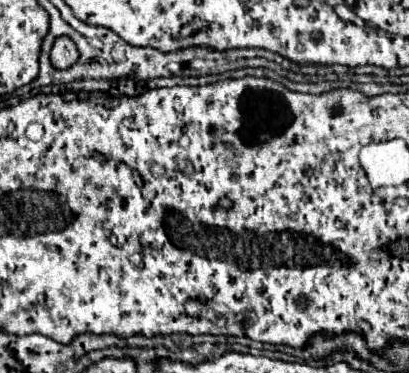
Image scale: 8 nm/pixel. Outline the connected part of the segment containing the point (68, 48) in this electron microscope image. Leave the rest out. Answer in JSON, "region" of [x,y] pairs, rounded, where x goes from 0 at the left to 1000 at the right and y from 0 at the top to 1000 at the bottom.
{"region":[[[147,97],[132,107],[132,123],[122,134],[122,161],[127,161],[127,177],[142,182],[142,188],[161,188],[171,182],[176,172],[186,172],[191,161],[191,134],[186,134],[186,118],[161,102],[161,97]]]}

